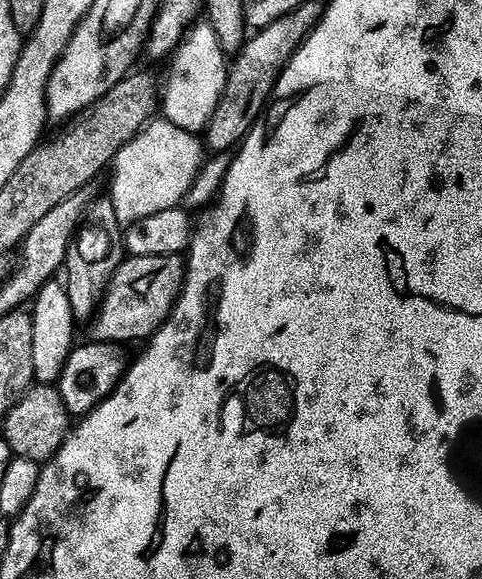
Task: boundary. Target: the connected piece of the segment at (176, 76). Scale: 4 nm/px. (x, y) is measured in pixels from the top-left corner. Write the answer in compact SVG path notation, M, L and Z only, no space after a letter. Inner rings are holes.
M210 24L200 25L193 25L173 49L166 62L168 79L162 82L163 117L178 128L193 132L203 131L210 120L224 93L229 67L224 49L218 44L218 36L214 36L214 28Z

